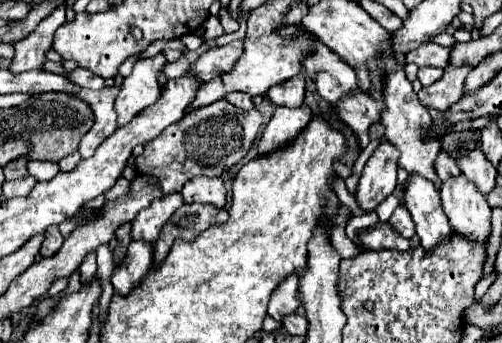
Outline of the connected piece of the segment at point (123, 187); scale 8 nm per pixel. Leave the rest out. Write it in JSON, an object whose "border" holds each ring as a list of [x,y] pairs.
{"border":[[[120,177],[120,179],[116,181],[116,185],[114,185],[110,191],[104,193],[104,197],[106,197],[106,199],[118,199],[118,197],[124,197],[124,195],[128,193],[128,187],[130,187],[130,181],[128,181],[126,177]]]}

